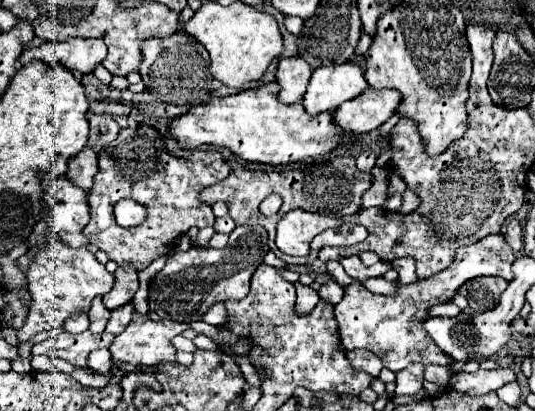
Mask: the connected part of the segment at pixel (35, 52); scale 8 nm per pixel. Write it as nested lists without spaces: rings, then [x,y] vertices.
[[[69,38],[65,42],[45,42],[39,48],[25,50],[19,56],[19,68],[27,62],[41,60],[55,68],[67,68],[79,74],[91,74],[97,64],[101,64],[107,56],[107,46],[103,40],[85,40],[85,38]]]

